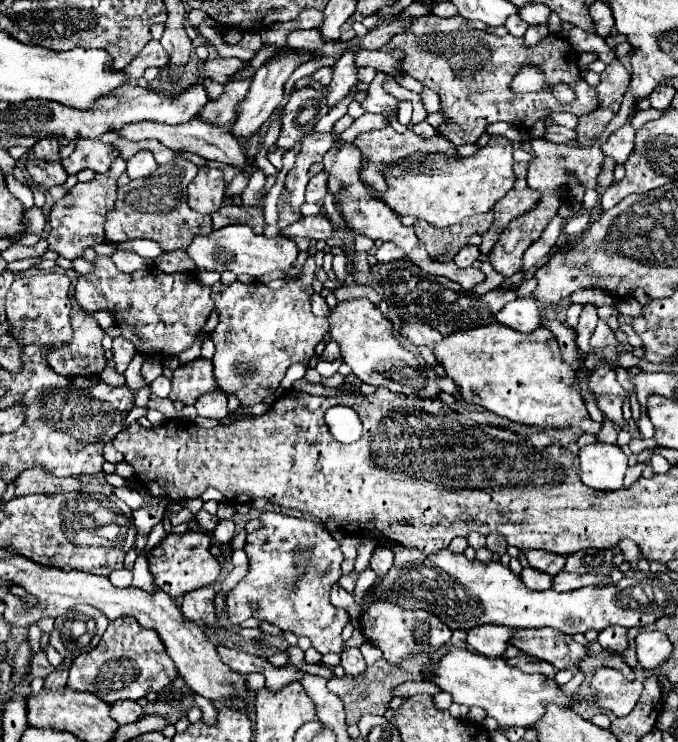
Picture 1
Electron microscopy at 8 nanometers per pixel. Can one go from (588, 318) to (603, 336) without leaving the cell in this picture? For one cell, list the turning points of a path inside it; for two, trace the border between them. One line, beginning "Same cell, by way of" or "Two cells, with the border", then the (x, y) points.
Two cells, with the border (591, 349), (589, 341), (592, 337), (592, 334), (594, 333), (594, 330), (596, 329), (599, 320)

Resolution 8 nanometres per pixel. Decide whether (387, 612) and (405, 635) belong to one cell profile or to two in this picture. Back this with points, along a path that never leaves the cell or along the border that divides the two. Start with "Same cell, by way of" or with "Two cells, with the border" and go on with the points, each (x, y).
Same cell, by way of (394, 624)

